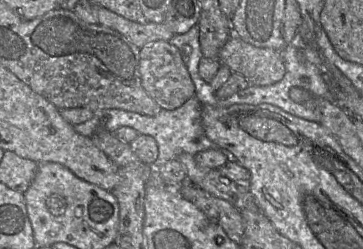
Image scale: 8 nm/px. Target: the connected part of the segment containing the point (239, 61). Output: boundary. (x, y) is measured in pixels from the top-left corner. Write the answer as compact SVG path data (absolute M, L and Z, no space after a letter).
M235 33L221 48L219 61L232 72L241 74L249 85L271 85L281 80L285 73L277 51L254 46Z

